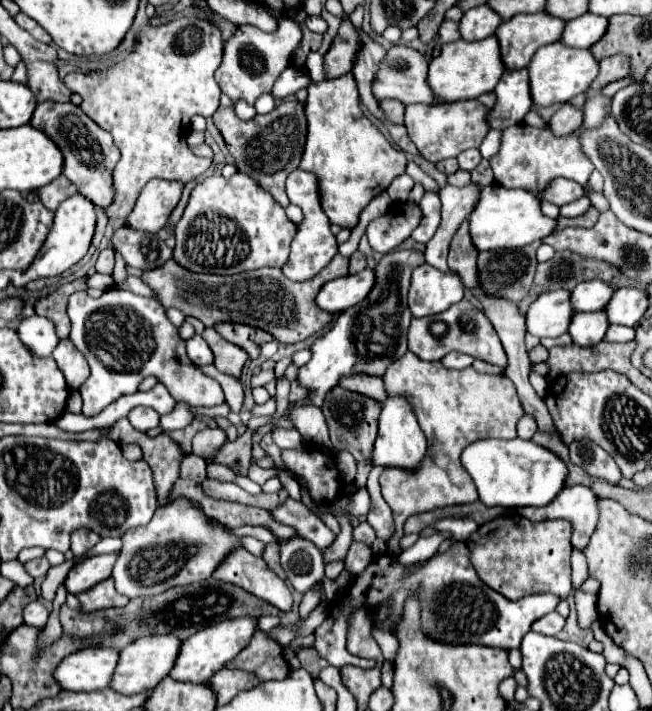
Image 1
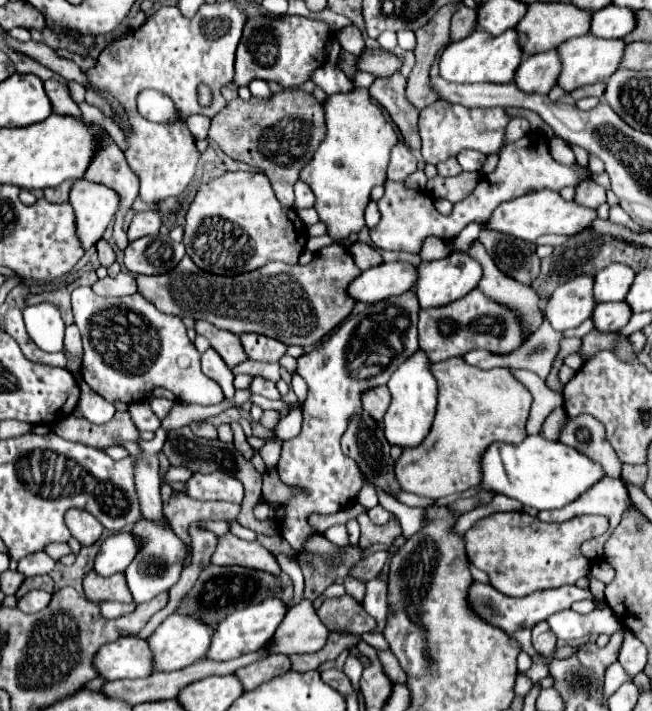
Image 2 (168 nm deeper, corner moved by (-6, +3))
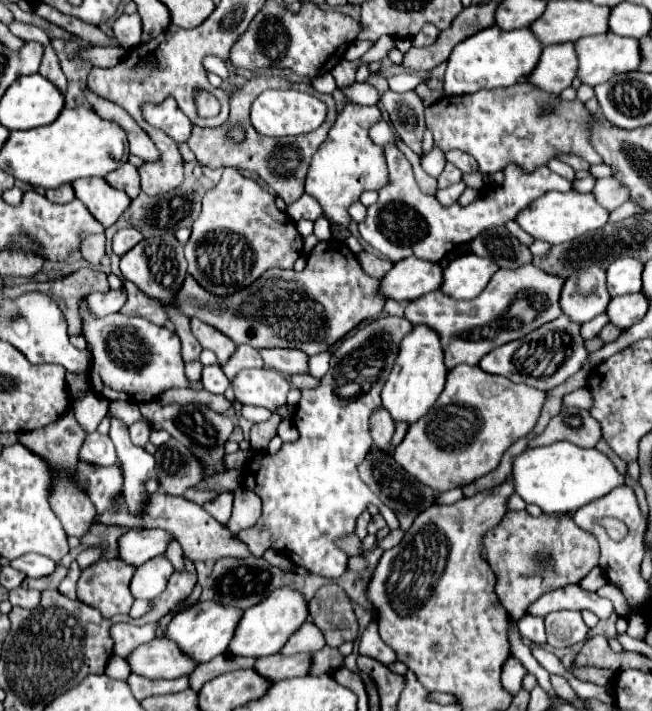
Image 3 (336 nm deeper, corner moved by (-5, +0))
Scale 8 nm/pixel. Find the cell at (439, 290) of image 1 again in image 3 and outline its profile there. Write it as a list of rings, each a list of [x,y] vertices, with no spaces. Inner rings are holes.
[[[474,253],[462,255],[446,267],[442,291],[456,299],[474,299],[484,291],[498,269],[500,267],[488,257],[478,257]]]

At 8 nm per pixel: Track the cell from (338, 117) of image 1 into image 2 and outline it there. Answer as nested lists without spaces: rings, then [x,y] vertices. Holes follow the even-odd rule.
[[[355,88],[349,94],[331,94],[331,96],[327,96],[323,108],[325,108],[327,134],[325,134],[323,142],[319,144],[311,162],[307,162],[307,166],[303,166],[301,180],[307,182],[309,188],[313,190],[313,194],[317,196],[315,210],[319,214],[319,218],[327,224],[329,234],[333,238],[345,238],[351,232],[359,232],[361,228],[365,228],[365,208],[371,200],[371,190],[373,190],[373,186],[383,184],[387,180],[391,148],[395,146],[395,142],[399,142],[399,138],[397,138],[397,132],[393,130],[393,124],[387,122],[387,118],[383,116],[381,108],[373,106],[367,88]]]

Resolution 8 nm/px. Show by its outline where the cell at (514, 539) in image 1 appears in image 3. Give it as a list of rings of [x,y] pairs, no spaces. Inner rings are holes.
[[[508,511],[508,515],[484,535],[484,557],[496,573],[496,593],[508,611],[518,621],[528,607],[544,593],[580,583],[592,567],[598,565],[598,541],[574,525],[568,513],[542,513],[532,517],[528,511]]]

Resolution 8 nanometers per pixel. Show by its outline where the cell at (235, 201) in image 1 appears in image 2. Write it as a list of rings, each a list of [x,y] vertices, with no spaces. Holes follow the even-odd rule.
[[[225,172],[223,176],[211,180],[209,184],[201,184],[185,216],[183,244],[187,248],[187,254],[199,268],[211,274],[235,276],[257,270],[271,260],[297,264],[299,254],[305,248],[305,242],[307,242],[305,224],[297,218],[293,210],[287,210],[279,204],[267,176],[261,172]]]

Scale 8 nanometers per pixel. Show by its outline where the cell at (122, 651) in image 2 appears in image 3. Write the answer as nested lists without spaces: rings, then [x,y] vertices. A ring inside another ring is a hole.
[[[166,637],[152,639],[126,659],[132,667],[132,673],[148,679],[178,679],[190,675],[198,667],[198,661],[182,653],[182,649]]]

